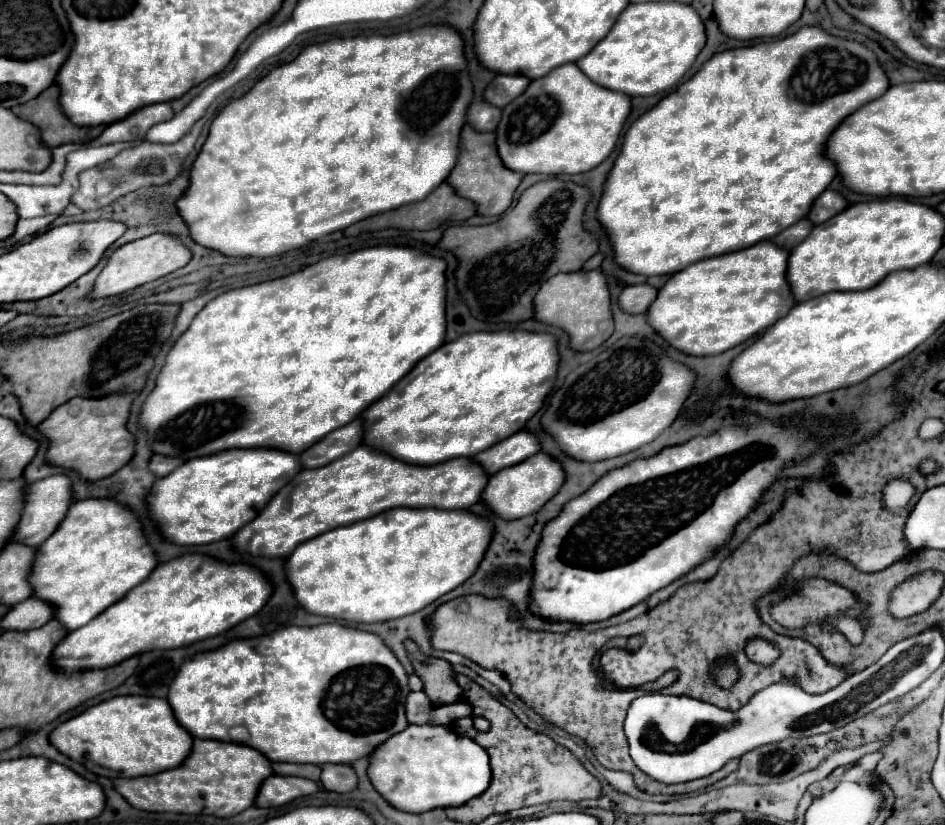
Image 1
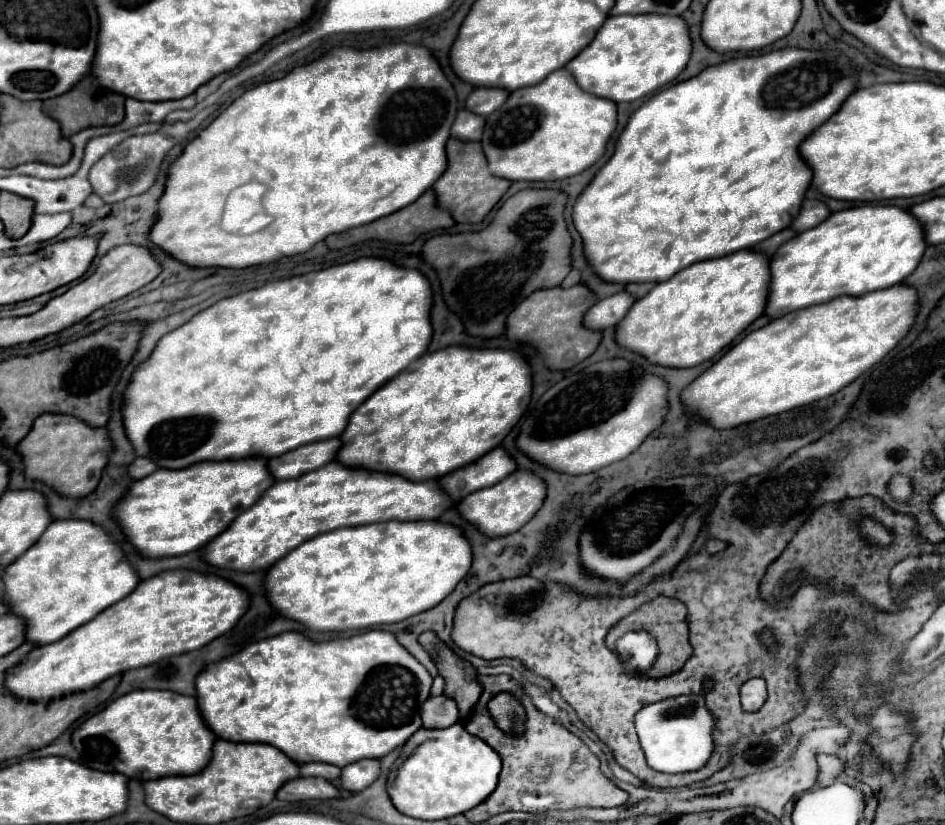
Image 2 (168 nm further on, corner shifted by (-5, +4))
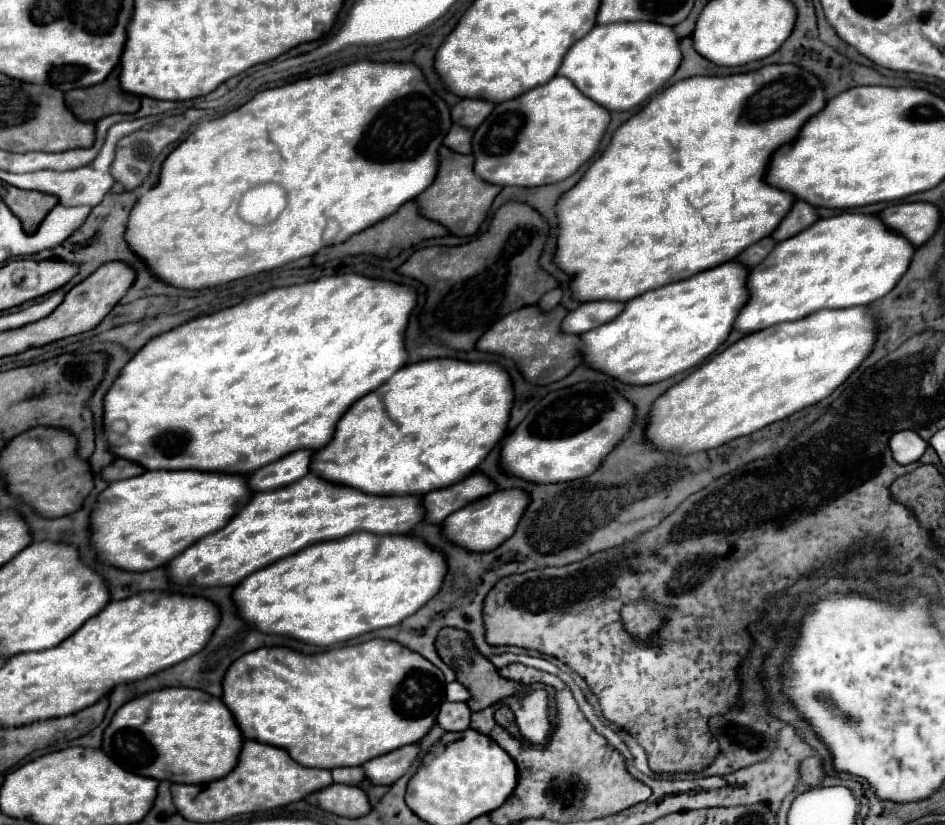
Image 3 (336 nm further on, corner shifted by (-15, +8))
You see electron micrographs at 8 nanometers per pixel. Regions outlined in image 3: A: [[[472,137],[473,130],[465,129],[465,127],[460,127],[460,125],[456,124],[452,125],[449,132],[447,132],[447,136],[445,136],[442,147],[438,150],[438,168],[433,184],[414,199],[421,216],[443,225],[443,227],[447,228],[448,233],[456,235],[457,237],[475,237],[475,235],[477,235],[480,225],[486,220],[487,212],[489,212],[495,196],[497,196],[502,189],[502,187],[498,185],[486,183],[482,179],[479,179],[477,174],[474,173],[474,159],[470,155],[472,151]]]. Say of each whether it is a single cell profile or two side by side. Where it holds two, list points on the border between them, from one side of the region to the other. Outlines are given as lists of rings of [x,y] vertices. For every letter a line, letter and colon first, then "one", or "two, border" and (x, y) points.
A: two, border (442, 146), (444, 145), (461, 154), (469, 154)

